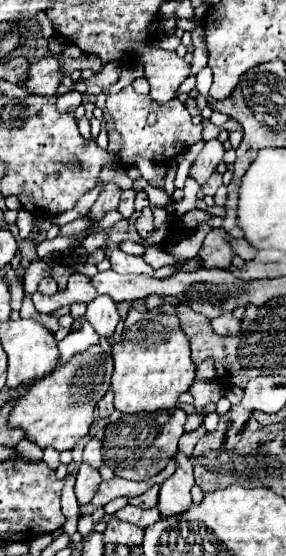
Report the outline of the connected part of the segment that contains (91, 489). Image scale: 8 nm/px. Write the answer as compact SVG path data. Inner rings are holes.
M80 464L78 476L76 476L76 498L78 504L88 504L92 500L92 496L96 494L98 486L102 482L102 476L98 472L98 468L92 468L90 464Z

